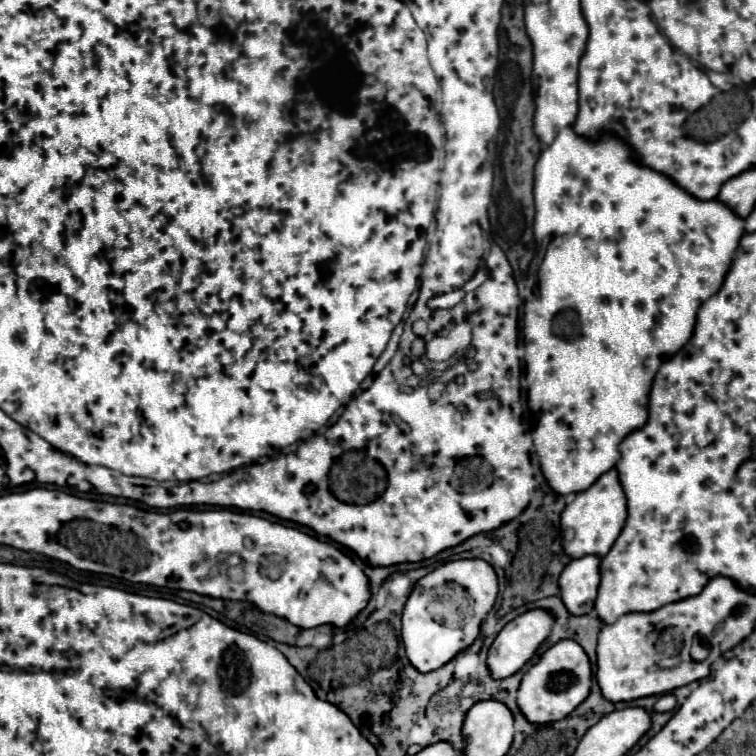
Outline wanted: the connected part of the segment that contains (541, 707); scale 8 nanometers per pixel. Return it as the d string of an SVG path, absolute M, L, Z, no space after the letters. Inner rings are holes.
M561 640L555 646L551 646L541 660L531 666L531 670L523 676L519 692L517 692L517 704L525 718L533 724L549 724L563 720L569 716L581 702L587 700L591 692L591 664L585 652L581 652L579 644L573 644L573 640Z

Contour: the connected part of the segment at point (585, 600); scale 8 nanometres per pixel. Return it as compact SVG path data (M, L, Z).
M583 556L571 560L567 568L559 576L561 600L573 614L589 614L595 608L595 598L601 582L599 574L601 558L599 556Z

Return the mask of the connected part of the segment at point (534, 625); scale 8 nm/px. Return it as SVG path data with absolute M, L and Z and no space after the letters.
M541 608L527 610L525 614L511 620L497 634L497 638L489 650L487 664L489 664L493 678L507 678L507 676L515 674L517 670L521 670L525 666L525 662L531 660L531 656L537 652L537 648L545 642L545 636L549 636L549 624L553 624L553 620L549 620L549 612L541 612Z

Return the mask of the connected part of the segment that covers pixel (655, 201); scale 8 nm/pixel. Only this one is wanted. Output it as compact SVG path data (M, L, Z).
M571 126L563 128L553 144L543 148L537 164L535 164L535 242L537 254L529 266L529 274L525 280L525 316L523 316L523 340L525 340L525 384L527 384L527 402L529 410L535 416L533 430L533 448L539 458L541 470L549 482L549 486L557 494L583 492L589 488L601 474L609 472L617 460L621 458L619 446L625 436L645 426L649 418L649 388L653 384L653 376L661 368L661 364L673 358L693 336L697 310L701 304L719 292L733 256L737 254L737 244L745 234L745 220L737 216L731 208L725 208L719 200L697 200L689 196L679 184L673 184L669 176L661 176L661 172L653 172L653 168L645 168L639 160L635 160L633 152L629 152L629 144L625 140L617 140L617 136L599 136L597 140L589 140L587 136L579 136Z

